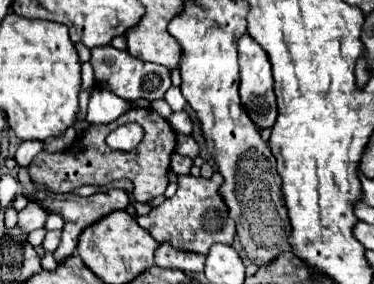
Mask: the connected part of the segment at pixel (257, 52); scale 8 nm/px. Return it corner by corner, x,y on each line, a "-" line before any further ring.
244,34
238,40
238,60
240,60
240,96
242,96
242,106
248,112
250,120
256,124
258,130
272,128
278,116
276,108
276,96
274,96
274,78
270,70
270,60
264,54
264,50
248,36

